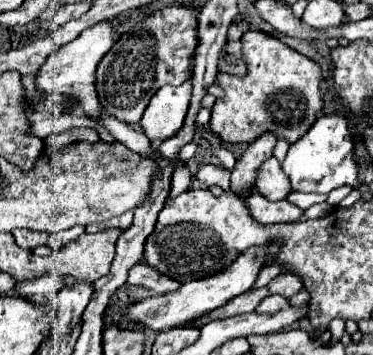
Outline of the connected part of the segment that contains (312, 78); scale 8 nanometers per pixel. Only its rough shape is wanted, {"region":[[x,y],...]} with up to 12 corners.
{"region":[[260,31],[248,75],[218,73],[210,129],[296,143],[324,107],[320,65]]}

